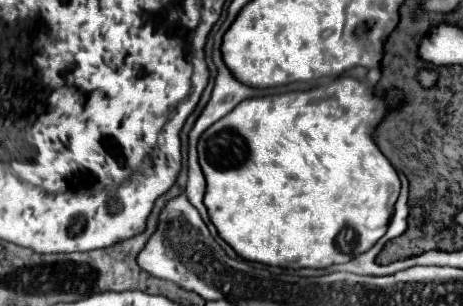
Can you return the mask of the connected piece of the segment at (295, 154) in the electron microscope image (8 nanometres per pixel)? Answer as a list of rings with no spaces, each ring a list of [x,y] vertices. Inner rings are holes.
[[[347,75],[307,91],[241,101],[229,115],[203,131],[197,147],[207,179],[205,207],[221,239],[247,261],[289,269],[325,269],[373,247],[387,231],[401,189],[397,171],[373,141],[373,131],[385,113],[401,103],[401,91],[375,93],[367,83]]]

